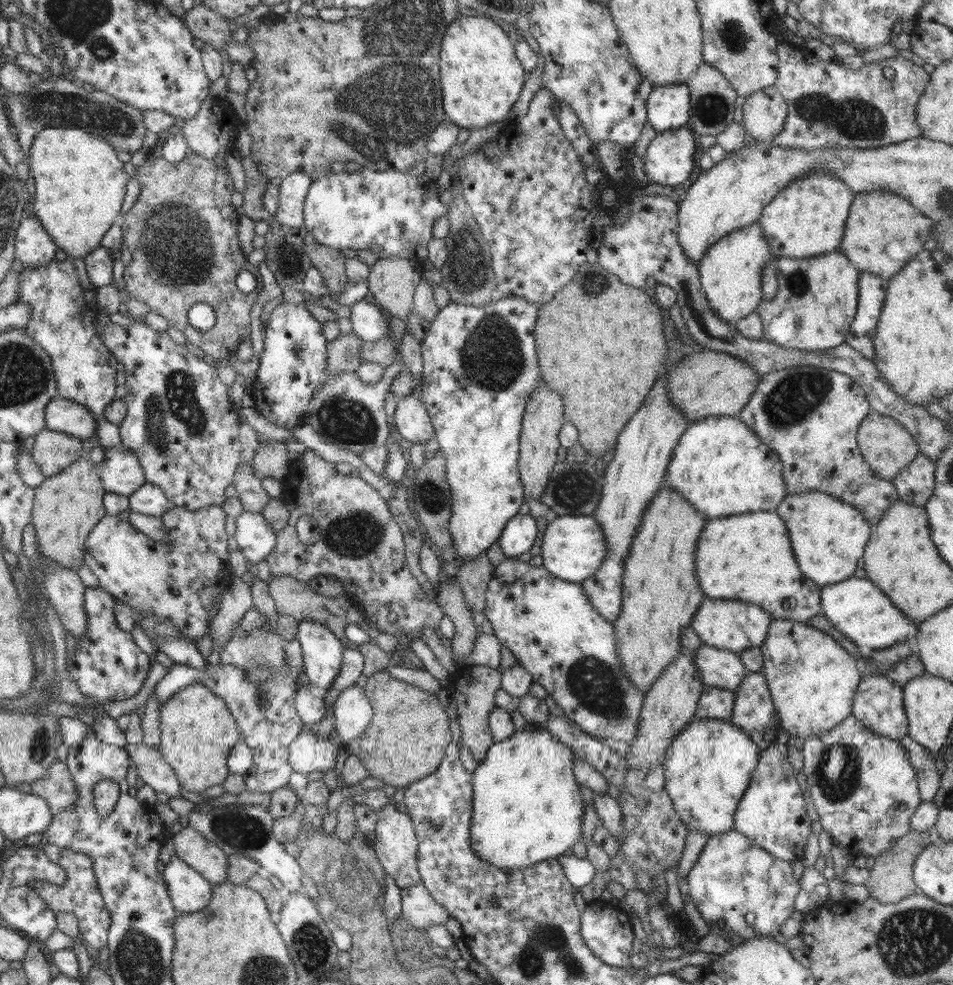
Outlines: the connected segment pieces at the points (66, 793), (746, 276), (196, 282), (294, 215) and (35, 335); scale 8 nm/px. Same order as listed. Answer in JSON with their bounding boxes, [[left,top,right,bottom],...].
[[30,760,80,815],[698,220,778,324],[122,139,263,361],[273,172,312,228],[18,257,121,446]]

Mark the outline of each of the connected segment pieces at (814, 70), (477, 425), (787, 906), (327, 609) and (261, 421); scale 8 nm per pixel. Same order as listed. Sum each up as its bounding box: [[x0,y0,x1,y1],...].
[[772,41,930,149],[418,297,542,559],[687,829,800,938],[269,576,353,648],[237,401,296,443]]

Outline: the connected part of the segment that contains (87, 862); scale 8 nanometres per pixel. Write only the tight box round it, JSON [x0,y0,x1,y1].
[29,842,111,950]

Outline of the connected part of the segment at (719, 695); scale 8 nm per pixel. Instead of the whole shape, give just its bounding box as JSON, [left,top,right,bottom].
[696,687,736,720]

